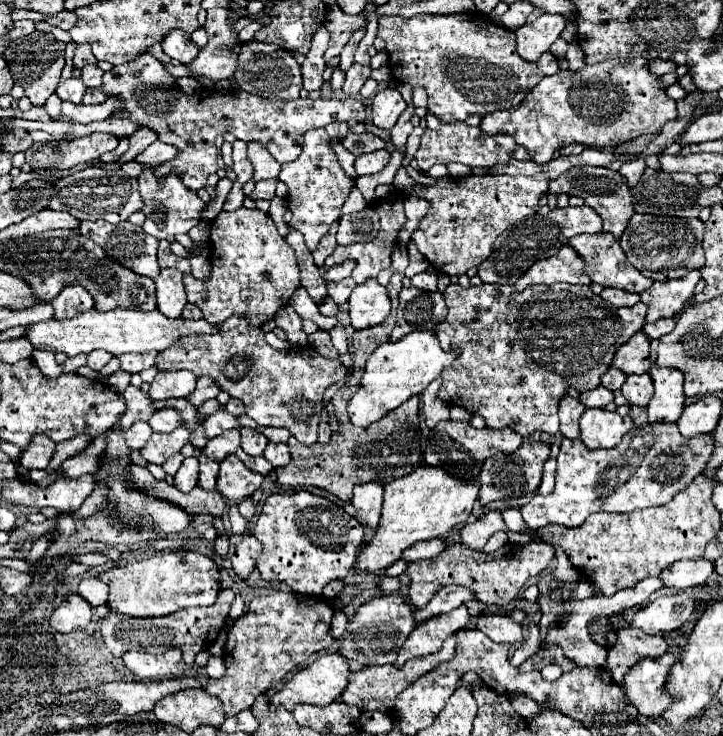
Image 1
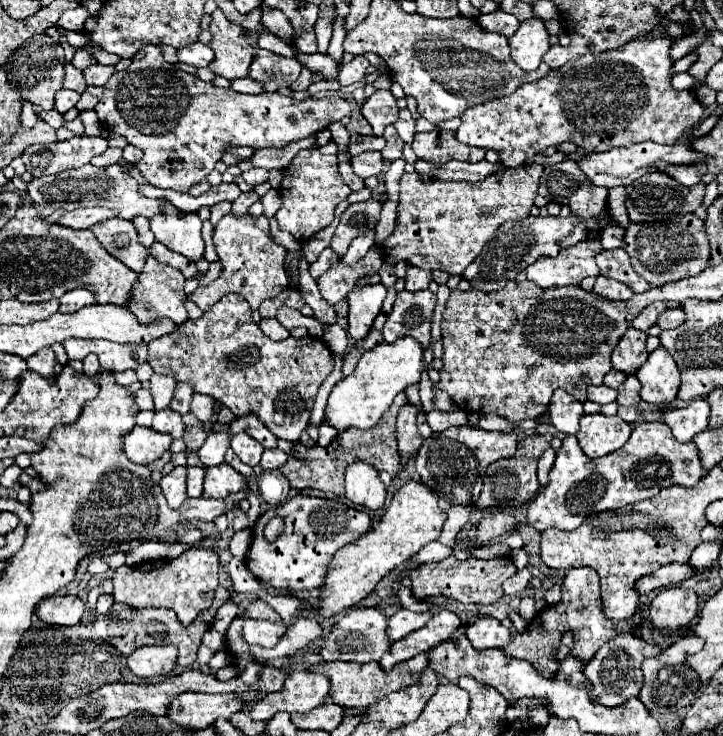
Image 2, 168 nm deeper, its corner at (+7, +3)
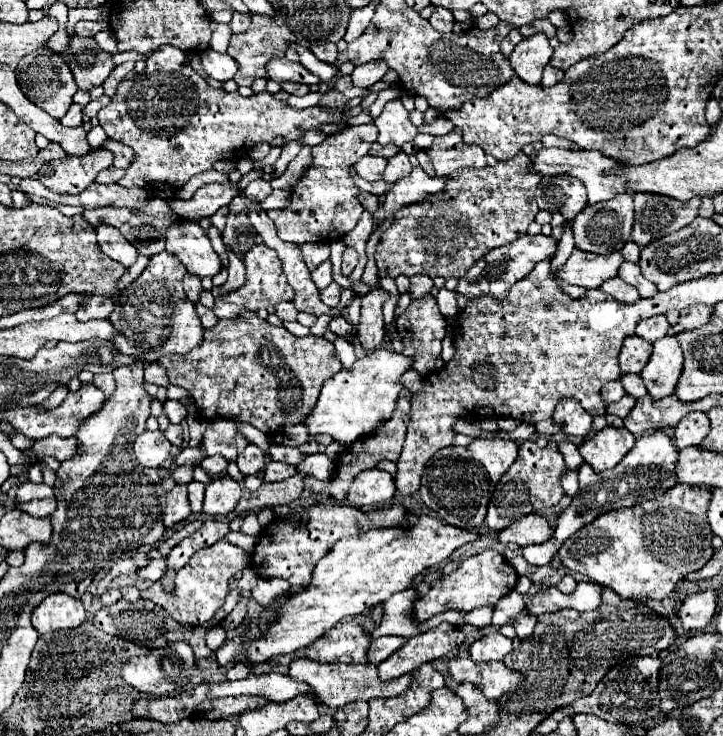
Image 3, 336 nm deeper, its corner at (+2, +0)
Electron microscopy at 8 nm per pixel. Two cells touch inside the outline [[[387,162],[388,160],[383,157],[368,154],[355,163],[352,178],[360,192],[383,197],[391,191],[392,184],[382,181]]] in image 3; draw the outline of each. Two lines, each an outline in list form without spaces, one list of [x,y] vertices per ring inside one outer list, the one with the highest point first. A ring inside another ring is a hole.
[[[371,154],[364,155],[357,163],[355,163],[353,172],[363,180],[376,182],[382,180],[382,175],[387,162],[388,160],[383,157]]]
[[[352,171],[352,178],[355,186],[360,189],[360,192],[369,193],[377,197],[383,197],[387,195],[392,189],[392,184],[385,183],[385,181],[379,180],[376,182],[369,182],[361,179],[355,172]]]

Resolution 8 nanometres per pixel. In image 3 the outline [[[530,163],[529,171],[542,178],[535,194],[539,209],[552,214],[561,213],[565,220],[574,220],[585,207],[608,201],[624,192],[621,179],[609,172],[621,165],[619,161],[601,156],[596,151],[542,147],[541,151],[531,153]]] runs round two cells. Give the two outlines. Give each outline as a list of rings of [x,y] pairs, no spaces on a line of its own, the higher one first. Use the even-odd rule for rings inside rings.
[[[542,147],[541,151],[533,151],[530,155],[529,171],[536,173],[536,176],[554,177],[554,176],[571,176],[582,181],[587,191],[587,206],[599,204],[601,201],[608,201],[613,196],[622,194],[624,186],[621,179],[612,176],[609,172],[616,169],[621,164],[610,157],[601,156],[596,151],[586,150],[567,150],[556,147],[546,149]]]
[[[571,176],[542,177],[535,194],[540,210],[561,213],[565,220],[574,220],[587,207],[587,196],[582,181]]]

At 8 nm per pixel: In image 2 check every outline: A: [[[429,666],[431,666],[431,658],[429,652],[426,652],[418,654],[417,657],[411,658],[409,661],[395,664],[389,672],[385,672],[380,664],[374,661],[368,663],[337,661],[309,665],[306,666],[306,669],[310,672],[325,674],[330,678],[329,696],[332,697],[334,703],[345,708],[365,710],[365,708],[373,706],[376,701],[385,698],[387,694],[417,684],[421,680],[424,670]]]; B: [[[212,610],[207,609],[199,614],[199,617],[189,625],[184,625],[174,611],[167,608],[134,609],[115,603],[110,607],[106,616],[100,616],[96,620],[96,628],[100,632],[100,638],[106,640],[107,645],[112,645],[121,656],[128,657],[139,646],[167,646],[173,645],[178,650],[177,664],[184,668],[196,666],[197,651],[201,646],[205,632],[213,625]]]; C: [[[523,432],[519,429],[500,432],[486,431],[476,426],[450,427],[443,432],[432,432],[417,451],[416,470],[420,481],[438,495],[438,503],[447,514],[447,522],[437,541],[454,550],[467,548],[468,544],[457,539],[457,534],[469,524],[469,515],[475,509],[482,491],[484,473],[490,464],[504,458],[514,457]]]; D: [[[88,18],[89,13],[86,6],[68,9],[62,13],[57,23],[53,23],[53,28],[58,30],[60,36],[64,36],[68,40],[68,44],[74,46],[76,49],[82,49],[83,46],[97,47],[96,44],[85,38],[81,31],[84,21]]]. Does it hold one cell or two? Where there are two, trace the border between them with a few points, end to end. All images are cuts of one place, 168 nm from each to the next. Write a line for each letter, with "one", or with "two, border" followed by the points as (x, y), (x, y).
A: one
B: one
C: one
D: two, border (57, 22), (66, 29), (80, 31)

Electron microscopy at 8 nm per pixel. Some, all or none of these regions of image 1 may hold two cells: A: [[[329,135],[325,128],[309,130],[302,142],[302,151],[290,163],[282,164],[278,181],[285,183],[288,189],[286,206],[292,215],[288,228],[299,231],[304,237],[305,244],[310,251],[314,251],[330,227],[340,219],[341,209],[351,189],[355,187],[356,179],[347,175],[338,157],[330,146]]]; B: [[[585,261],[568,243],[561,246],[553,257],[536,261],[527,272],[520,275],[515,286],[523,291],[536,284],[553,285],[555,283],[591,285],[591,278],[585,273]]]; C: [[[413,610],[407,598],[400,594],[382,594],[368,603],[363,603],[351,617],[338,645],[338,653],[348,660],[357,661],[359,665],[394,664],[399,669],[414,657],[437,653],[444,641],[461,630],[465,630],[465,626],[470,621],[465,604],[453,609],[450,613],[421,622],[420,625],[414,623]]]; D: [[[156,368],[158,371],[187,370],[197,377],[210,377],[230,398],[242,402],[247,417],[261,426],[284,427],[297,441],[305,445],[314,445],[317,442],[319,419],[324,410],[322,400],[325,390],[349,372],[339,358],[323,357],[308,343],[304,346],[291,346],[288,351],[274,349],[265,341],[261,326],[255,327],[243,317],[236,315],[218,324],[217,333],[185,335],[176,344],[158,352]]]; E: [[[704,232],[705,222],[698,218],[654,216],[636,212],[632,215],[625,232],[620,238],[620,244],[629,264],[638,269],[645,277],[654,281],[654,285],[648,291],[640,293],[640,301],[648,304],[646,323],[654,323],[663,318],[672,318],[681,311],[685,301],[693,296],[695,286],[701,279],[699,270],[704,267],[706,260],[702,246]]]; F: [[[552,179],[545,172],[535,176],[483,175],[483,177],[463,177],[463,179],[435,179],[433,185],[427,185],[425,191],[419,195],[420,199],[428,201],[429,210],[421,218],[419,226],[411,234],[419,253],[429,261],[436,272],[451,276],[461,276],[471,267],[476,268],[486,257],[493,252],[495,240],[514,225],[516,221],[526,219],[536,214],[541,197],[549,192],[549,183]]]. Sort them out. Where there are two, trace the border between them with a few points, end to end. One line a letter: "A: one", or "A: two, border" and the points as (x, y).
A: one
B: one
C: two, border (416, 625), (398, 650), (394, 663)
D: one
E: two, border (698, 270), (689, 270), (680, 278), (656, 280), (654, 282)
F: one

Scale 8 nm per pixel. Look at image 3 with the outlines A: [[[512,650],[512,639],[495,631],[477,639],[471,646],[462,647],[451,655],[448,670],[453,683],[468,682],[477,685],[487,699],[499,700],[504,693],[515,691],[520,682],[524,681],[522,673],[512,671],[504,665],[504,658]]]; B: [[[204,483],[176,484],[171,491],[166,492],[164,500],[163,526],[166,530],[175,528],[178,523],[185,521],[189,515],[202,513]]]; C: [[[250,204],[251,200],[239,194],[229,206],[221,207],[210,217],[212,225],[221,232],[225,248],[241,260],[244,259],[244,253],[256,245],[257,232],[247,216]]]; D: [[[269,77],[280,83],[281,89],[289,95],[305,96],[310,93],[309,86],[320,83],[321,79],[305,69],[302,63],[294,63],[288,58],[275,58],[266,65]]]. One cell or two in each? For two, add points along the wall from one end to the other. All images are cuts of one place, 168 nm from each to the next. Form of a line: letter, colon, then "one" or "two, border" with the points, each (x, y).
A: two, border (468, 647), (468, 654), (473, 660), (479, 662), (500, 660), (503, 662)
B: two, border (186, 485), (187, 503), (191, 513)
C: two, border (229, 206), (226, 221), (221, 231)
D: two, border (280, 83), (293, 81), (304, 83), (308, 86)

